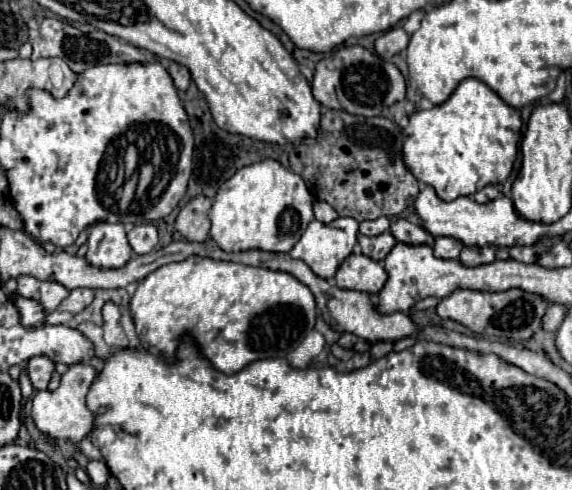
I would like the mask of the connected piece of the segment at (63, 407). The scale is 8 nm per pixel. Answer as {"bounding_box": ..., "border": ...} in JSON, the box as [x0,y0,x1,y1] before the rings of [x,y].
{"bounding_box":[31,364,97,442],"border":[[[71,364],[63,374],[61,374],[61,384],[57,390],[37,390],[31,402],[31,418],[35,426],[57,438],[57,440],[69,440],[69,442],[79,442],[83,440],[91,430],[93,430],[93,418],[95,414],[87,410],[85,406],[85,392],[89,390],[91,382],[95,380],[97,370],[87,364]]]}

